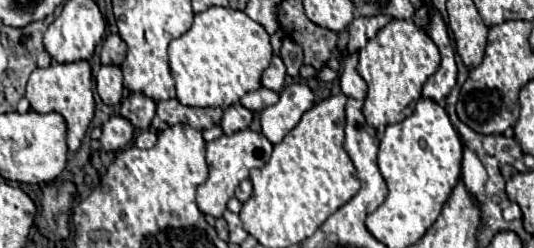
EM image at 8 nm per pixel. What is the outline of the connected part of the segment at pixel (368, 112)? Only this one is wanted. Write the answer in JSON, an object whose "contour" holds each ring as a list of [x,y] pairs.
{"contour":[[[391,20],[375,38],[359,50],[359,74],[367,82],[367,98],[363,114],[379,132],[413,114],[425,80],[439,68],[439,50],[435,42],[413,20]]]}

